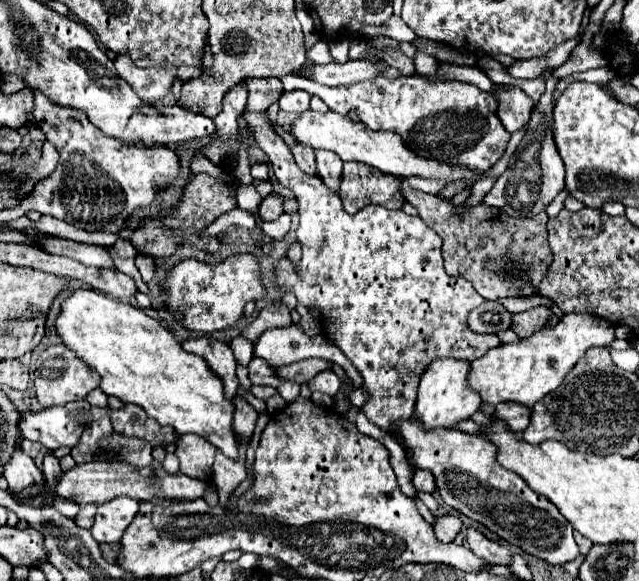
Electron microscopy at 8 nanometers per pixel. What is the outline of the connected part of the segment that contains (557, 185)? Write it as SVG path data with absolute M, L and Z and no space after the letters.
M547 68L541 78L545 78L545 92L541 94L539 102L535 104L531 112L531 120L527 124L527 132L517 146L517 152L509 160L507 170L503 176L497 178L495 186L491 188L489 194L485 194L483 202L493 208L505 210L513 218L531 218L537 216L541 210L547 208L547 204L559 194L563 188L563 178L565 178L565 168L563 160L559 160L559 152L555 152L555 136L551 136L551 116L555 108L555 90L561 78L553 74L553 68Z

